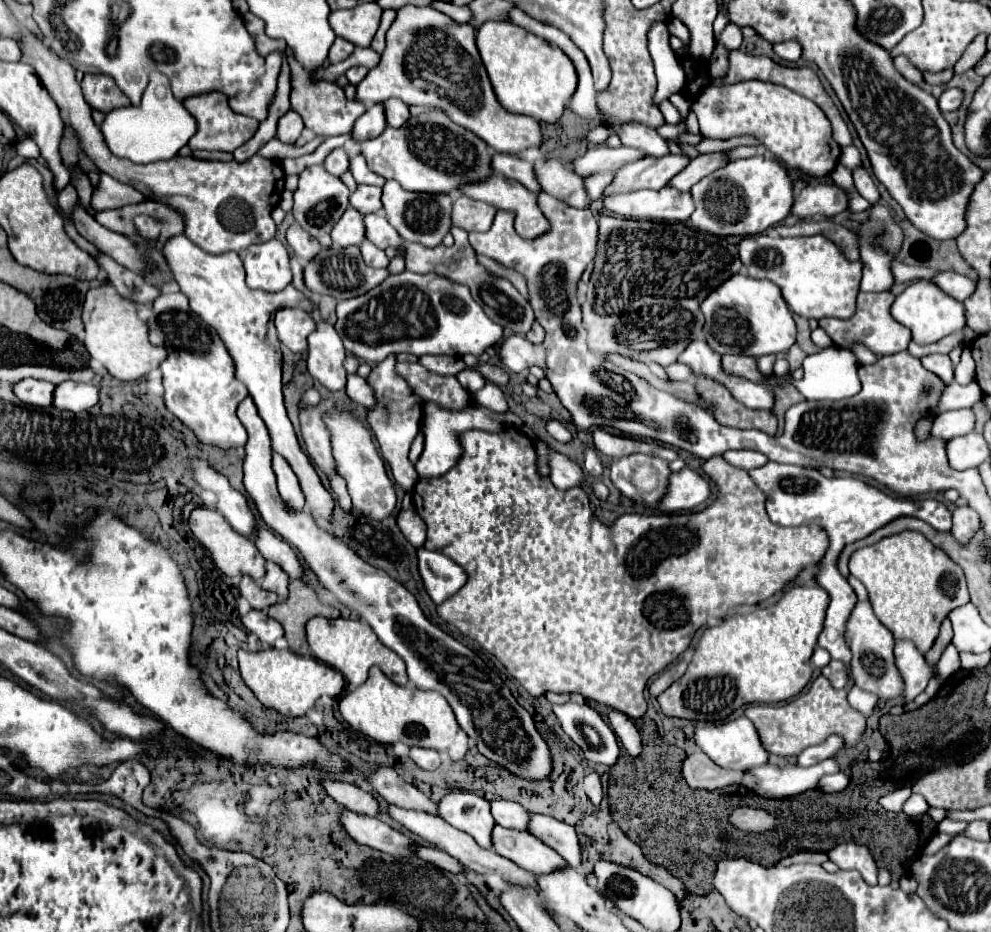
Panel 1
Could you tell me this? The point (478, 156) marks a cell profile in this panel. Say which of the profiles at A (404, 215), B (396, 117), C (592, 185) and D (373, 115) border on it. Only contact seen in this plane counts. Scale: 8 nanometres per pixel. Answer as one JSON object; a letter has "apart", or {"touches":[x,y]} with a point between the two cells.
{"A":{"touches":[418,192]},"B":{"touches":[398,126]},"C":"apart","D":{"touches":[375,137]}}

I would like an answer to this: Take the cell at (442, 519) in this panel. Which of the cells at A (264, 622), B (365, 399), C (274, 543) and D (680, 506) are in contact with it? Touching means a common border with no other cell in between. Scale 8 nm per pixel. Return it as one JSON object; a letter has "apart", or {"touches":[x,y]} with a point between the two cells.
{"A":"apart","B":"apart","C":"apart","D":{"touches":[676,512]}}

